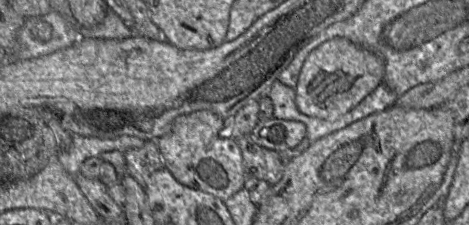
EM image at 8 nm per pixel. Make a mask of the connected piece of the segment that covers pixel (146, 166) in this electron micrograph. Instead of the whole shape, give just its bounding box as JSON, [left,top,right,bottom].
[126,140,165,188]

